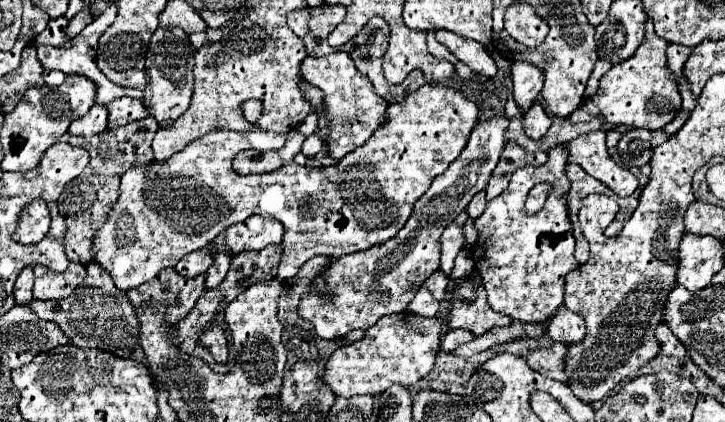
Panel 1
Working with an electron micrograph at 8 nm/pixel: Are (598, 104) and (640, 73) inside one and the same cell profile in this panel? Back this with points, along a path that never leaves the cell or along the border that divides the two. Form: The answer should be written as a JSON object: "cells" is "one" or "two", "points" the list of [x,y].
{"cells":"one","points":[[623,86]]}

